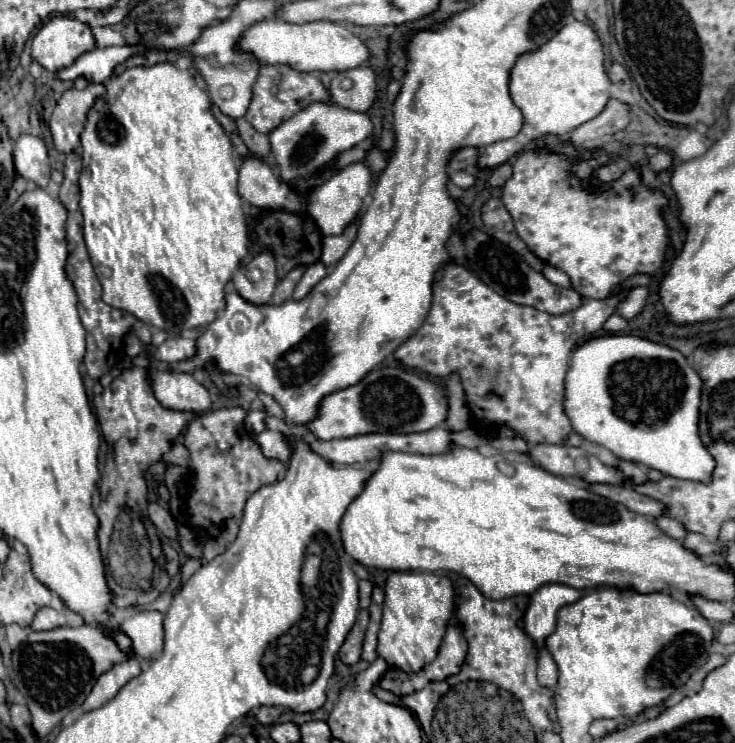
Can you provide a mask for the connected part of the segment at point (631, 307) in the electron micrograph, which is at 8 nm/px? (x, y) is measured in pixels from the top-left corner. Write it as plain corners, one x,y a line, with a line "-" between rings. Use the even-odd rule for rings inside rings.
632,288
624,300
618,302
616,306
616,314
630,320
634,318
642,308
644,308
644,302
646,302
646,296
648,296
648,290
646,288

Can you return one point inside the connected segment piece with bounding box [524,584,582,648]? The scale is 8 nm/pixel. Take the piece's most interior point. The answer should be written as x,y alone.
540,621

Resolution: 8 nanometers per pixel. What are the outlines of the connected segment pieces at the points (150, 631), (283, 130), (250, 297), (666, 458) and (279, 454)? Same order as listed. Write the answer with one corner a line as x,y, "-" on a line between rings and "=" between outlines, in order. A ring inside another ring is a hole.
148,610
134,614
120,624
120,630
132,638
134,654
138,658
152,658
162,652
162,644
164,644
162,620
164,614
=
312,102
308,108
296,112
292,118
284,120
276,130
270,132
272,154
280,168
280,180
296,182
334,160
340,152
350,150
372,134
372,122
364,112
354,112
340,108
330,102
-
316,146
316,152
314,152
=
258,254
249,264
242,266
232,278
238,294
250,304
268,304
278,282
276,278
276,262
272,262
272,254
=
602,336
578,346
564,380
564,414
584,440
600,444
620,460
638,462
666,476
710,484
716,460
698,434
702,380
686,358
668,346
638,336
=
264,430
264,432
260,432
260,434
254,436
254,442
260,446
260,450
262,450
262,454
266,458
280,460
282,464
288,462
292,448
290,448
290,444
288,444
288,440
286,440
284,434
274,432
274,430

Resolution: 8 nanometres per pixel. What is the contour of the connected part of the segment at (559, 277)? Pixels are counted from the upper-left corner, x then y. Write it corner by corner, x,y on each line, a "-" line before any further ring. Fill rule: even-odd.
546,266
546,278
548,278
550,282
554,282
554,284
564,286
564,288
572,288
570,278
568,278
562,270
558,270
558,268
554,268
554,266

